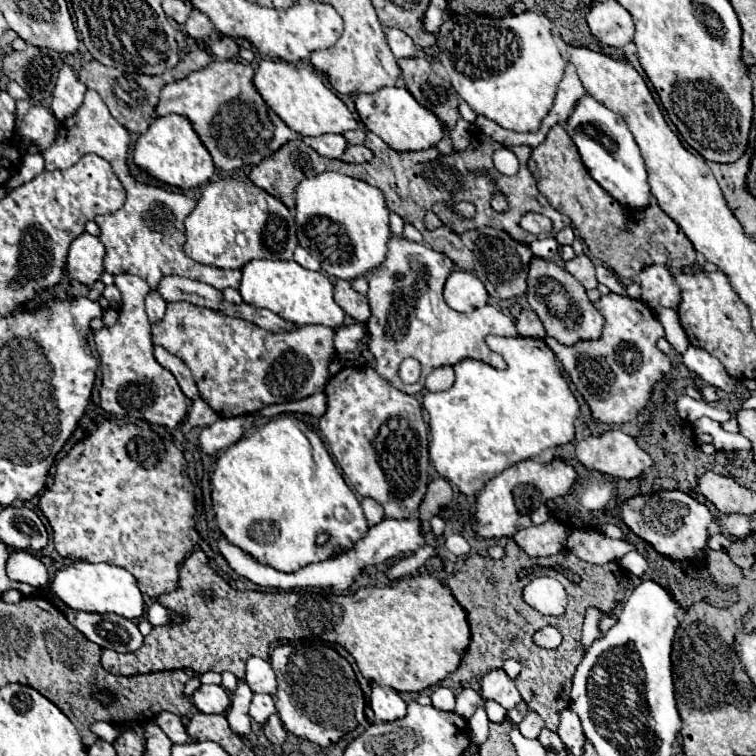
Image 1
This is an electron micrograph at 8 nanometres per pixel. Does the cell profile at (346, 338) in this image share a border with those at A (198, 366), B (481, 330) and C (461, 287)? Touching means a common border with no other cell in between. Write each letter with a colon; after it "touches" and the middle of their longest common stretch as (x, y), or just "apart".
A: touches (333, 342)
B: touches (366, 330)
C: apart

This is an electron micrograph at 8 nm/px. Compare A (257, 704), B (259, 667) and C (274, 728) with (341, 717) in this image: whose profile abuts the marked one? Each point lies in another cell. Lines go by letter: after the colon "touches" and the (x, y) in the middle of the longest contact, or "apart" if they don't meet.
A: touches (274, 704)
B: touches (275, 676)
C: touches (283, 724)

